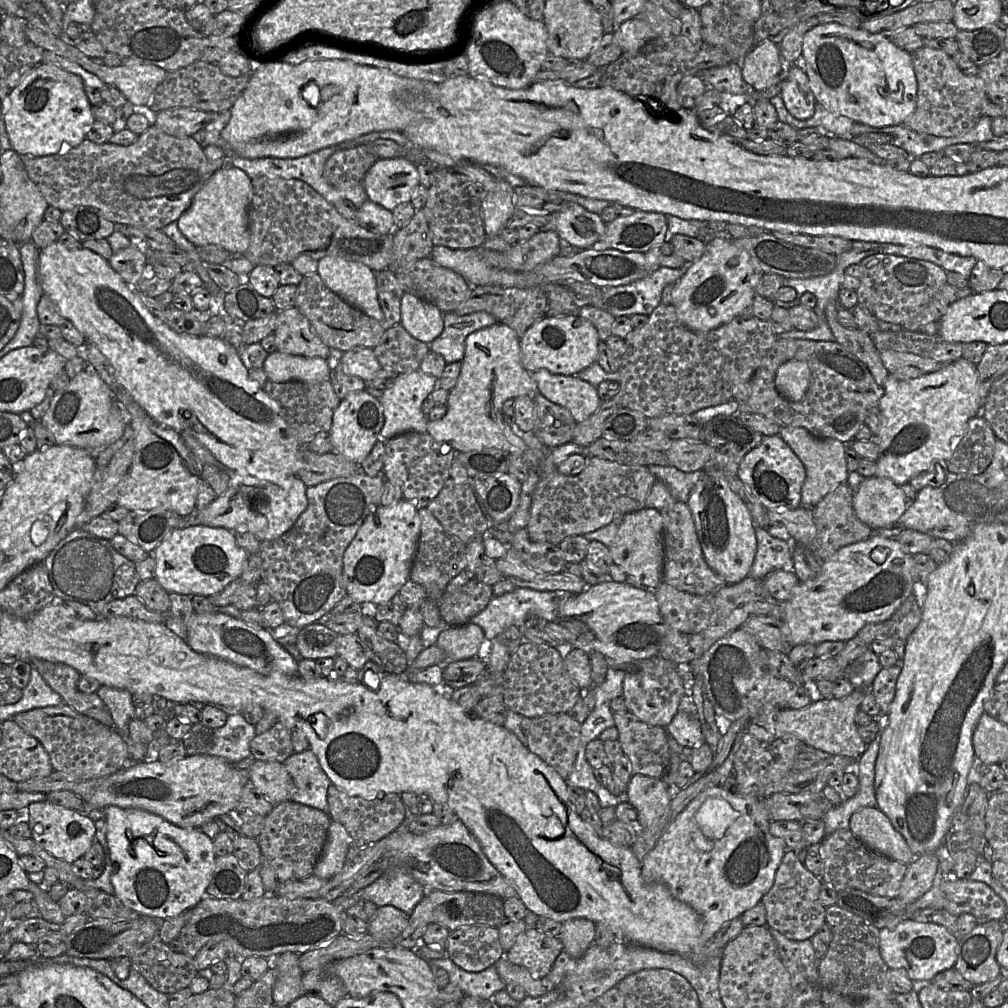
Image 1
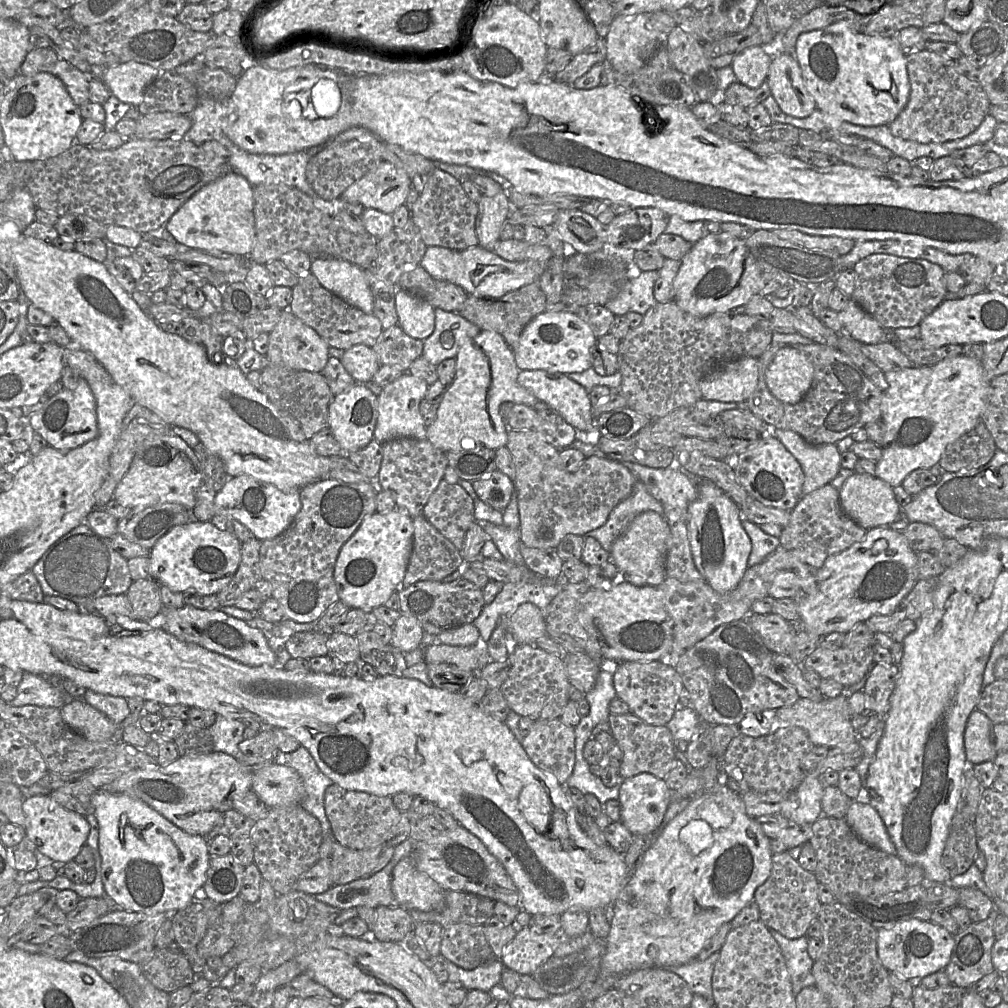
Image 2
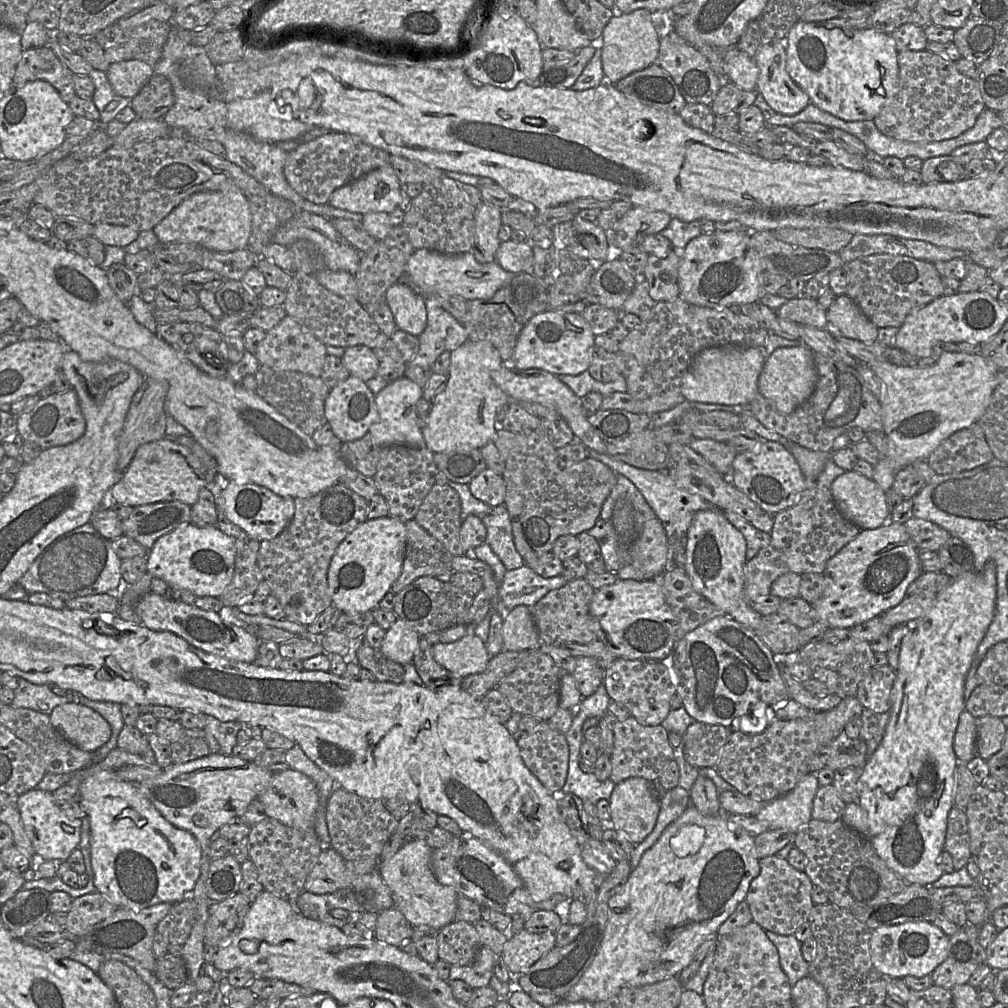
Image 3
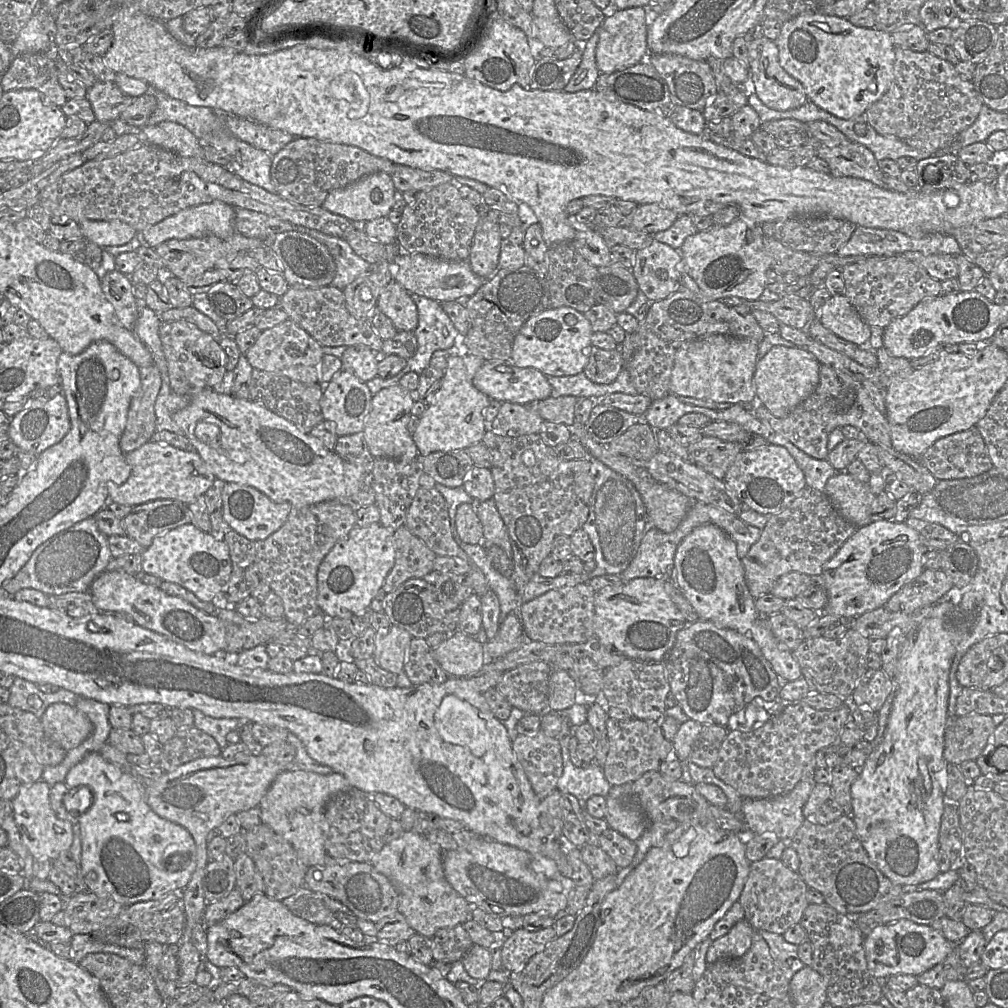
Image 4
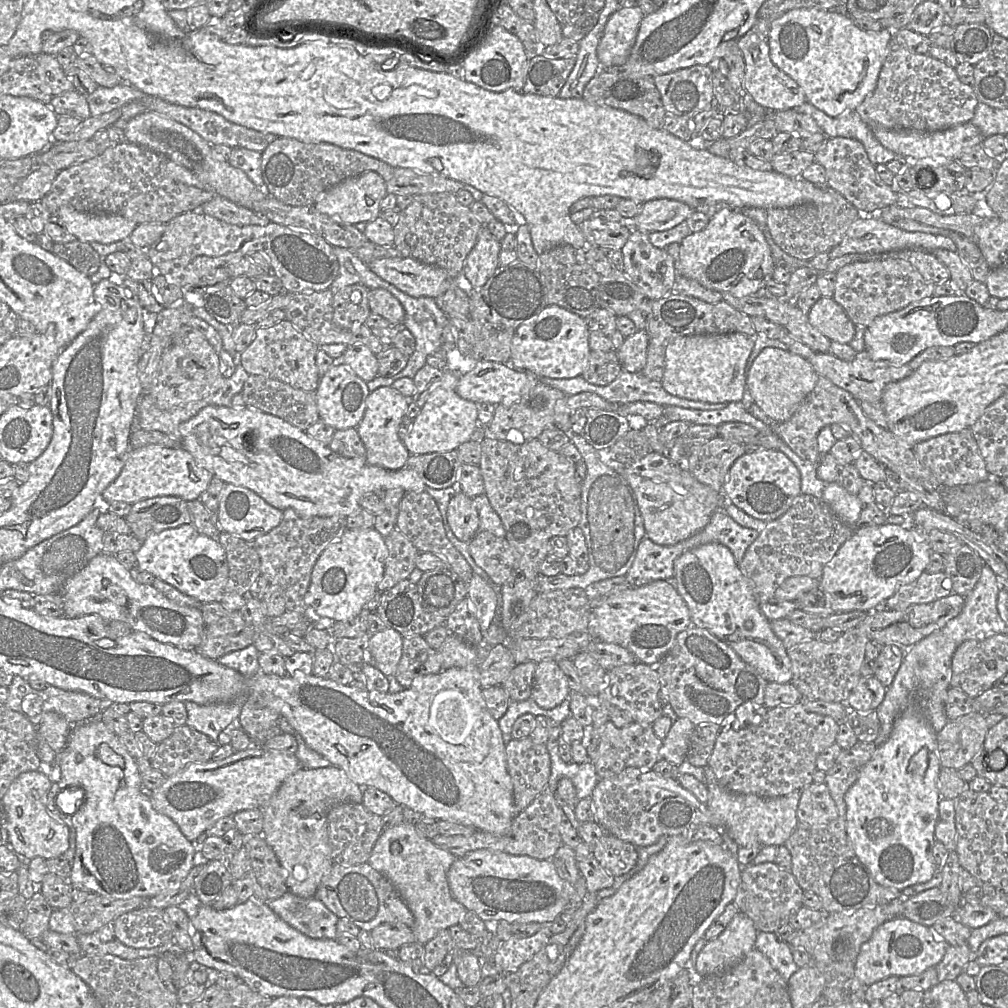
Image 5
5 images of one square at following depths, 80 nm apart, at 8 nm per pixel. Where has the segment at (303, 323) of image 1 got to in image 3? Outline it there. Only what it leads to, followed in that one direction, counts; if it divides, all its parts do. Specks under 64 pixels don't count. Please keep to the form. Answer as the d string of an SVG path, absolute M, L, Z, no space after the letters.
M286 315L275 327L266 332L254 354L261 365L282 371L296 371L320 377L327 356L326 345L304 324Z

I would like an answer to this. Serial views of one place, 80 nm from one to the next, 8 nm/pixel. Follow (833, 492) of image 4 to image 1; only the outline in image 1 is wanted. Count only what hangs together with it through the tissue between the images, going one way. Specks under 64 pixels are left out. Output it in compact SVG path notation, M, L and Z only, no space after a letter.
M866 477L853 495L856 516L873 530L898 521L907 508L901 486L888 478Z

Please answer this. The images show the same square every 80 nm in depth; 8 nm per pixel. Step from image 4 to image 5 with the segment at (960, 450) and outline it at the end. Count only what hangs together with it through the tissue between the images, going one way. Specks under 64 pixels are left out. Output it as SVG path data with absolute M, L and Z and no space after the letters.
M970 429L946 433L918 442L912 450L918 460L934 474L942 485L974 484L989 478L985 461Z

